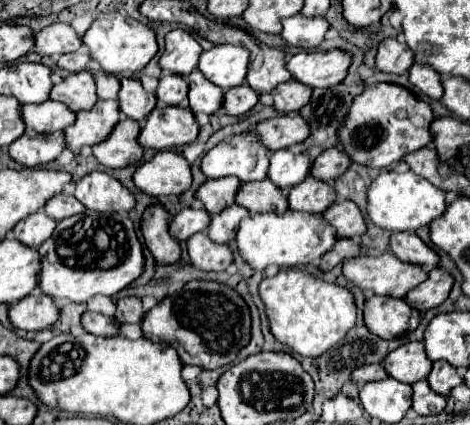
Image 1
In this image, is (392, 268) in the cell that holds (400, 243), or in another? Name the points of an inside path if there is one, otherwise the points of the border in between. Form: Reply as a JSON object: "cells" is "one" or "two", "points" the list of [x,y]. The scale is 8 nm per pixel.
{"cells":"two","points":[[390,251],[394,253],[394,255],[396,255],[396,257],[400,259],[400,261],[410,262],[414,265],[422,266]]}

